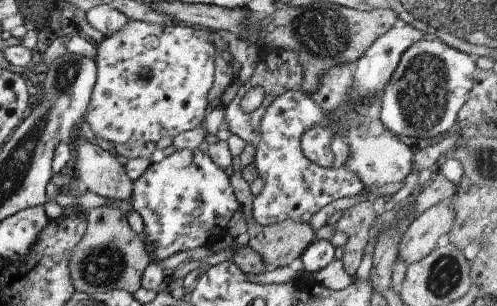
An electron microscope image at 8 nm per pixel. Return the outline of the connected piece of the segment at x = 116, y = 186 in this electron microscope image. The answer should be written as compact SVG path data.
M82 132L77 134L71 146L78 152L76 171L78 182L85 191L114 201L130 202L134 181L116 155L86 142Z

